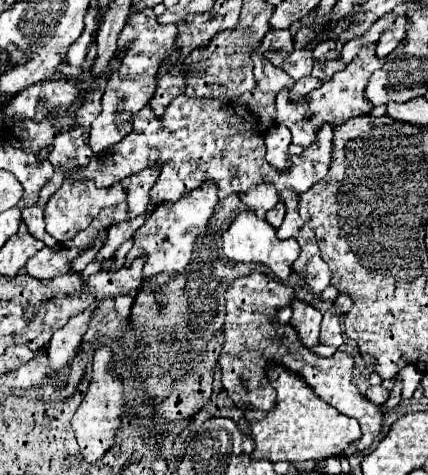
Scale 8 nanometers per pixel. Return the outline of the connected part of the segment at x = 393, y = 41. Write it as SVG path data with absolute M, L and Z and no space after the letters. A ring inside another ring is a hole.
M402 18L400 22L396 22L388 32L382 34L382 38L378 40L378 48L376 48L376 56L378 58L384 58L386 54L390 54L402 40L402 32L410 28L410 20L408 18Z

